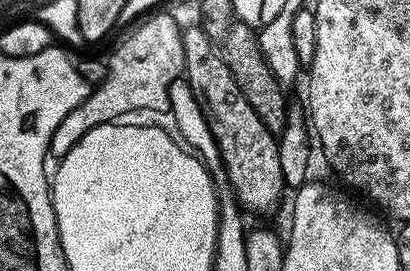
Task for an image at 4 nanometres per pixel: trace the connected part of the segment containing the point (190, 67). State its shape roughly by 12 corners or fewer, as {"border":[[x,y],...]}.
{"border":[[202,25],[184,75],[247,212],[285,190],[276,135]]}

